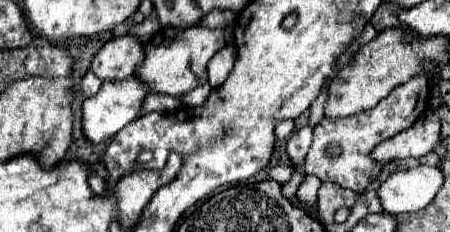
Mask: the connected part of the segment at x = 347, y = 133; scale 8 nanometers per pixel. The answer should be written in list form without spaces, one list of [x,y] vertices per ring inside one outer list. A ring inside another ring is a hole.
[[[421,73],[419,77],[413,77],[407,83],[395,87],[385,99],[381,99],[369,111],[351,115],[351,117],[341,117],[341,119],[323,119],[313,129],[313,143],[303,163],[305,175],[315,175],[319,177],[321,183],[337,183],[343,189],[363,193],[369,187],[369,183],[373,183],[379,177],[383,169],[383,163],[371,159],[373,147],[409,129],[429,109],[429,97],[431,97],[431,79],[429,75]],[[329,143],[341,145],[339,157],[329,157],[325,153],[325,147]]]

